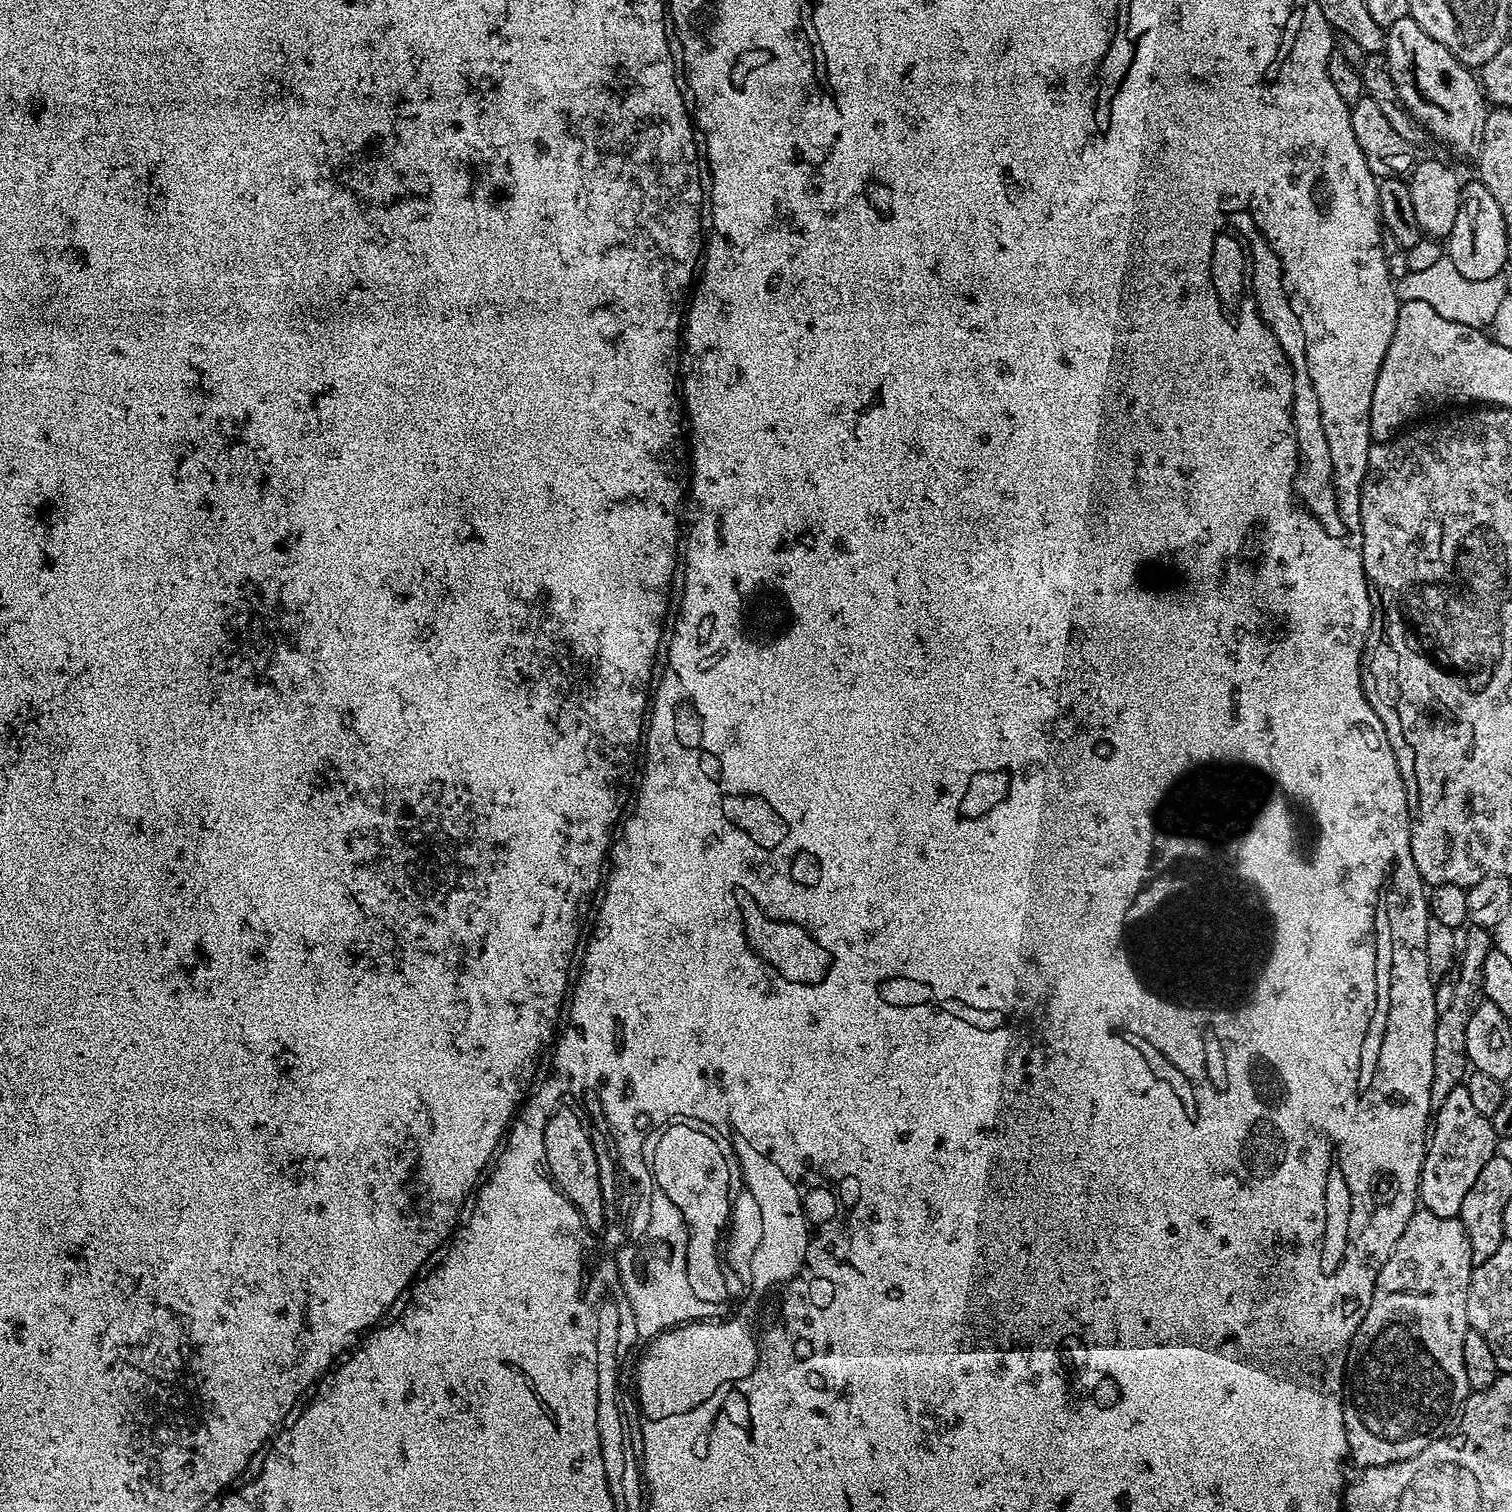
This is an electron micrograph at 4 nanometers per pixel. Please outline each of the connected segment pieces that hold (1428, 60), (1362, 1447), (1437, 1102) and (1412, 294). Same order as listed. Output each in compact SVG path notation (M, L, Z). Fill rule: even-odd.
M1407 15L1391 24L1385 33L1385 51L1390 78L1398 90L1400 100L1406 111L1411 114L1416 123L1440 144L1445 144L1456 156L1479 157L1482 146L1482 134L1486 126L1486 118L1490 105L1481 88L1477 73L1456 59L1446 46L1434 41L1420 26Z
M1421 1207L1410 1218L1410 1222L1406 1222L1406 1230L1402 1230L1402 1238L1398 1238L1394 1250L1390 1250L1390 1258L1386 1258L1386 1266L1382 1266L1382 1270L1378 1274L1376 1289L1370 1298L1370 1306L1366 1310L1366 1318L1362 1318L1348 1347L1344 1425L1346 1426L1348 1456L1351 1463L1353 1460L1357 1464L1357 1469L1386 1466L1394 1462L1402 1462L1406 1458L1414 1458L1414 1454L1426 1450L1426 1446L1430 1446L1430 1442L1434 1442L1439 1436L1448 1435L1454 1421L1459 1417L1464 1407L1464 1401L1470 1395L1466 1382L1466 1366L1462 1366L1462 1342L1466 1342L1466 1334L1470 1331L1466 1314L1466 1298L1473 1267L1470 1242L1466 1238L1466 1230L1459 1218L1438 1218L1438 1214L1430 1214L1430 1210Z
M1468 926L1463 929L1460 944L1460 960L1458 956L1458 978L1454 980L1454 995L1452 1006L1441 1016L1436 1017L1434 1030L1434 1082L1430 1082L1430 1098L1433 1109L1442 1106L1450 1090L1461 1087L1466 1073L1469 1071L1468 1055L1466 1054L1466 1029L1473 1014L1483 997L1484 982L1482 966L1485 965L1486 955L1493 949L1492 933L1482 926ZM1464 932L1464 936L1463 936ZM1460 964L1460 966L1459 966Z
M1445 258L1427 270L1408 271L1406 278L1395 281L1394 287L1396 299L1401 302L1427 302L1437 314L1442 314L1442 318L1450 318L1450 322L1484 330L1491 325L1502 298L1509 295L1510 288L1504 279L1503 275L1498 275L1494 278L1471 280L1466 278L1466 274L1458 274L1458 266Z

